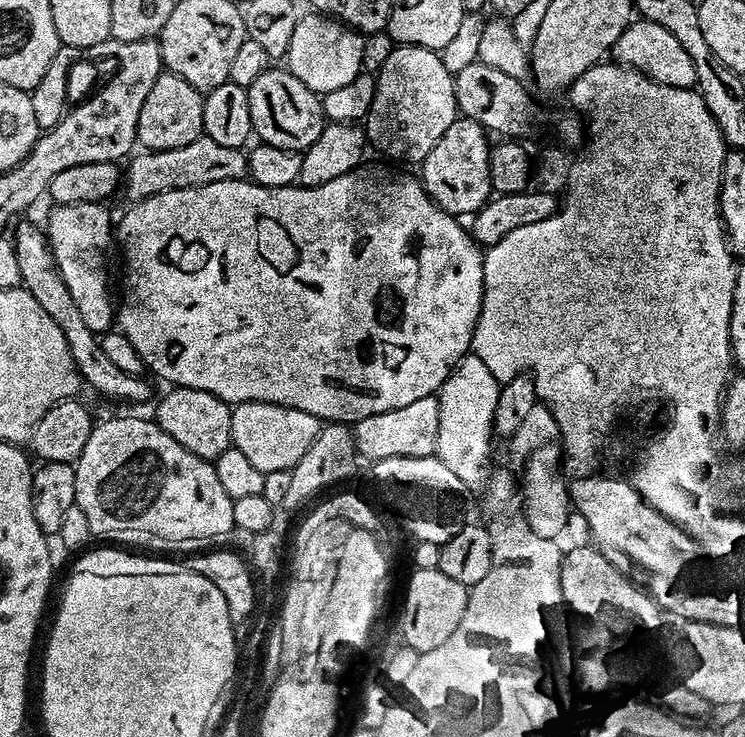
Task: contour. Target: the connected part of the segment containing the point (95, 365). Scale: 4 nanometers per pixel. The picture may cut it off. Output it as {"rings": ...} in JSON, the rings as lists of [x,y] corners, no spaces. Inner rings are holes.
{"rings":[[[19,224],[15,225],[14,243],[18,267],[22,270],[21,285],[34,298],[34,302],[38,302],[38,306],[42,306],[42,310],[46,310],[46,314],[50,314],[50,318],[58,322],[58,330],[66,334],[66,342],[70,346],[76,369],[80,371],[81,381],[108,400],[125,400],[128,404],[146,403],[152,396],[152,388],[147,384],[147,379],[144,376],[122,374],[122,370],[118,370],[118,366],[114,366],[114,362],[110,362],[110,358],[102,354],[97,333],[92,332],[86,322],[82,322],[82,314],[78,314],[78,306],[75,305],[70,290],[66,290],[66,282],[62,282],[62,274],[58,270],[52,248],[48,245],[45,229],[36,224]]]}

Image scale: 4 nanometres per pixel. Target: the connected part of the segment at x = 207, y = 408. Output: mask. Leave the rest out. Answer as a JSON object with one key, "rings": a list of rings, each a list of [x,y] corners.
{"rings":[[[175,386],[167,389],[169,392],[160,400],[156,408],[154,419],[174,442],[178,442],[190,454],[198,454],[203,460],[215,462],[222,450],[230,447],[232,435],[230,434],[230,418],[232,408],[225,400],[220,400],[206,390],[193,388],[178,388]]]}

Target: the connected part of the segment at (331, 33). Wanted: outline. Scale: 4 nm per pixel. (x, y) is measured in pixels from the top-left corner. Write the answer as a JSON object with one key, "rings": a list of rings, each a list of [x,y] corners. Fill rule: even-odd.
{"rings":[[[311,14],[312,16],[301,15],[294,26],[294,35],[290,37],[290,50],[286,57],[286,67],[289,72],[298,78],[298,82],[306,82],[306,86],[311,92],[323,94],[342,90],[342,86],[347,86],[349,82],[354,82],[354,78],[362,75],[360,68],[364,64],[364,40],[365,37],[357,32],[355,28],[349,28],[346,24],[341,24],[339,20],[325,16],[323,14]]]}

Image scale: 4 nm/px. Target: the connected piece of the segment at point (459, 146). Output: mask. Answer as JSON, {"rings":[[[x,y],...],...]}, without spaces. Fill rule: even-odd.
{"rings":[[[457,118],[419,165],[418,179],[443,212],[457,218],[471,217],[494,196],[490,182],[491,153],[490,136],[484,127],[473,120]]]}

